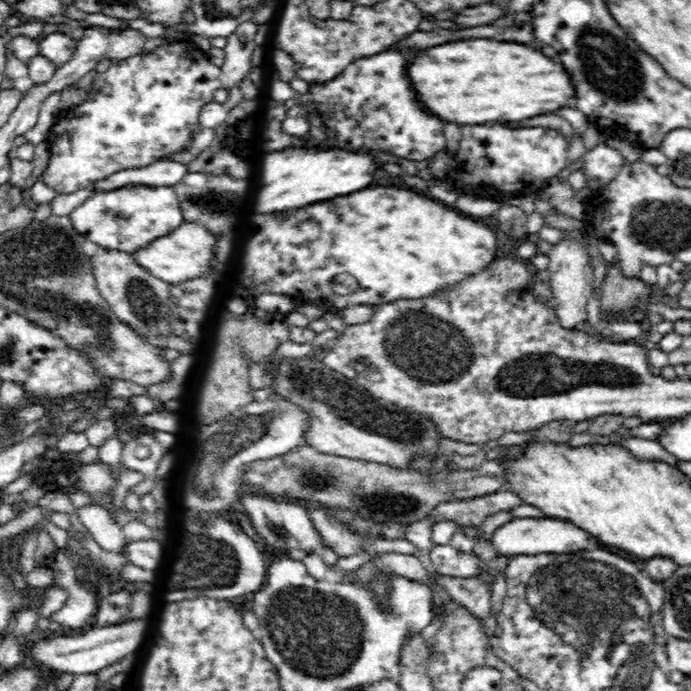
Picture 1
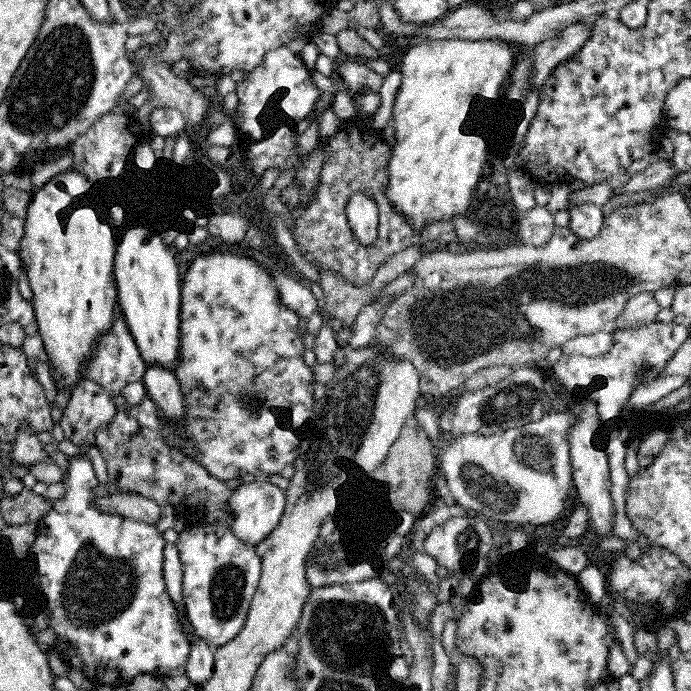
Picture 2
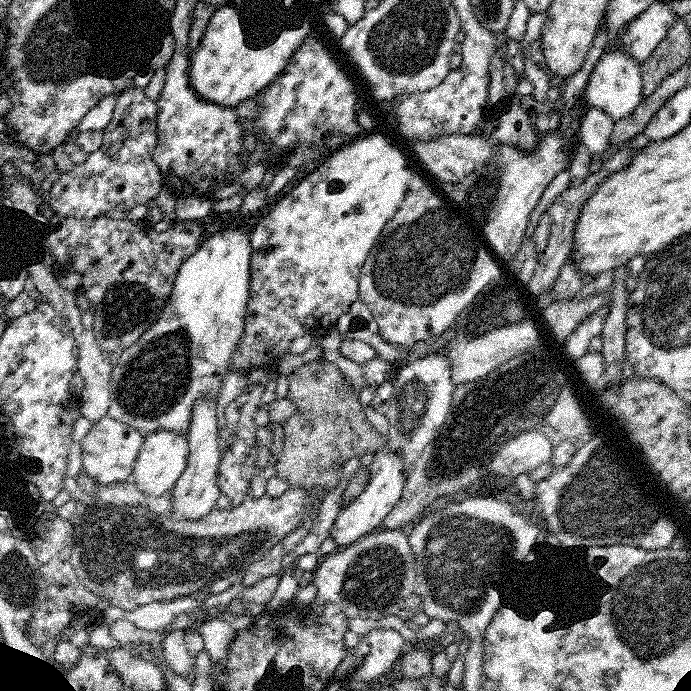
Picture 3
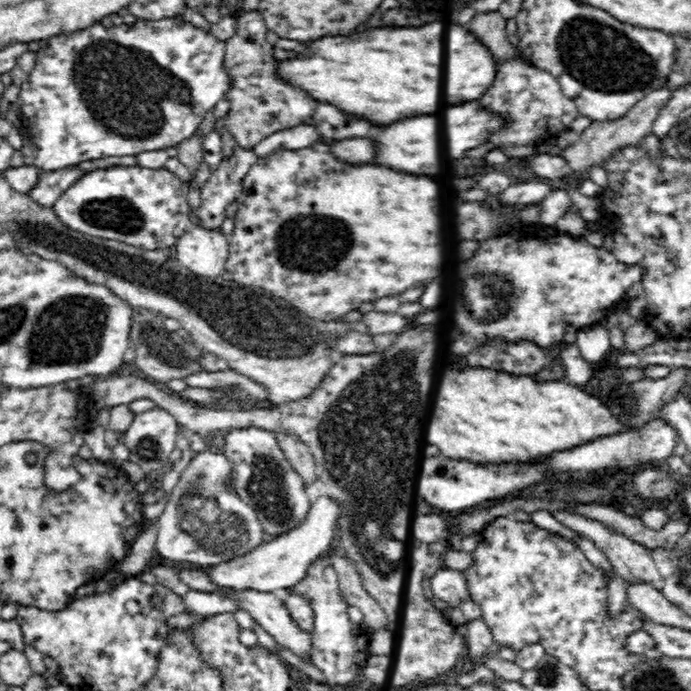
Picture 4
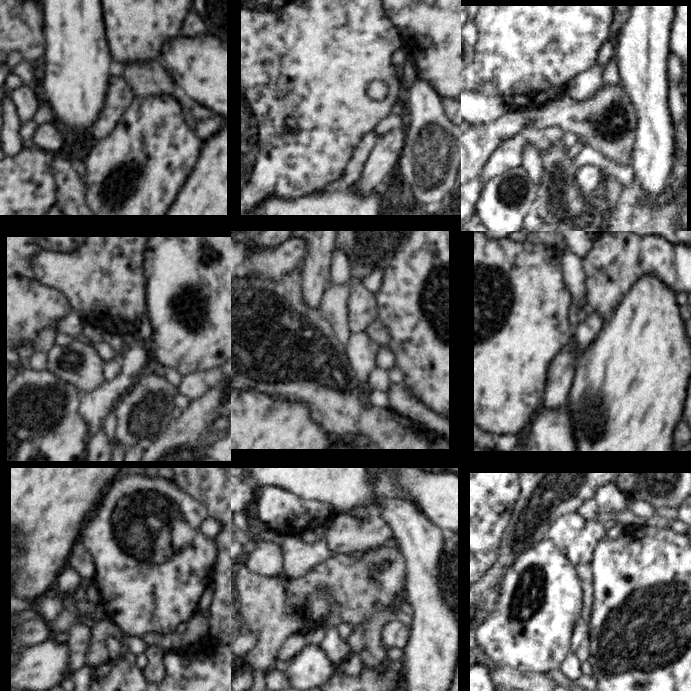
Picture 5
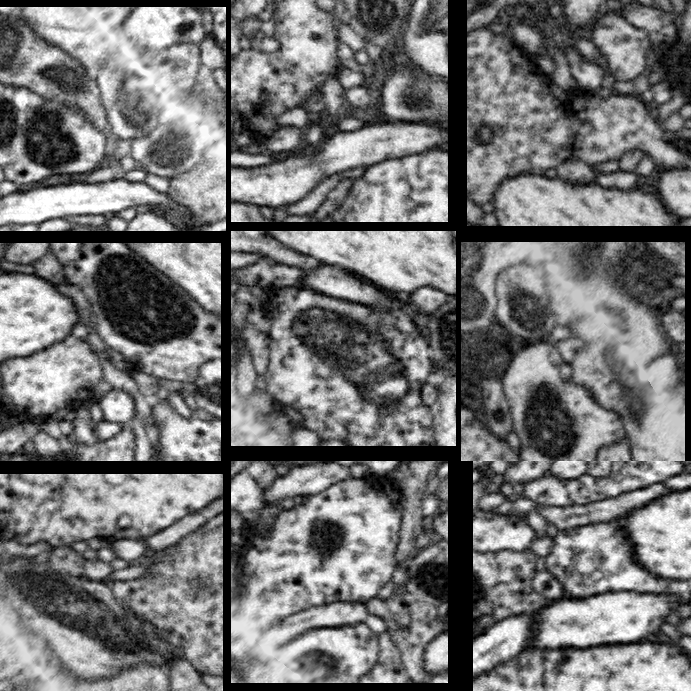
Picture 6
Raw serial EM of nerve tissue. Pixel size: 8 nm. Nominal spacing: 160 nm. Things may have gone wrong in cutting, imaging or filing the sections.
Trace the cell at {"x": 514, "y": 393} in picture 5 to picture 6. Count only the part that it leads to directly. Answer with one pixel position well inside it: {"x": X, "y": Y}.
{"x": 126, "y": 484}

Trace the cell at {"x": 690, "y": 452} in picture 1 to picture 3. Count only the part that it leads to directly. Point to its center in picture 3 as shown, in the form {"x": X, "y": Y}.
{"x": 615, "y": 86}

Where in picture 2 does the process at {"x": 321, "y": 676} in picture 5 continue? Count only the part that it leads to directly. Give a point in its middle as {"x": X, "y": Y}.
{"x": 585, "y": 220}

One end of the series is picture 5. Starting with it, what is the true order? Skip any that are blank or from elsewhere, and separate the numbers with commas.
5, 4, 2, 6, 1, 3

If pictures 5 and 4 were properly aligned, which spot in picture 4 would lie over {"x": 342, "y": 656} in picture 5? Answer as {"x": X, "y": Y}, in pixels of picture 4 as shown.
{"x": 440, "y": 559}

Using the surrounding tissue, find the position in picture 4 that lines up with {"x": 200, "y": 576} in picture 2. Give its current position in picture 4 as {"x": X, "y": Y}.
{"x": 132, "y": 192}

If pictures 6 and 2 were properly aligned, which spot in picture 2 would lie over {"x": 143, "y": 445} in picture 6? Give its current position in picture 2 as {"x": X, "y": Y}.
{"x": 199, "y": 76}

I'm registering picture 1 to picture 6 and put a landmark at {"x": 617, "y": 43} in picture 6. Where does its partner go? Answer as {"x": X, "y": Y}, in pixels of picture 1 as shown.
{"x": 612, "y": 284}

